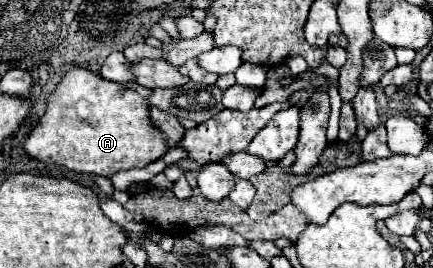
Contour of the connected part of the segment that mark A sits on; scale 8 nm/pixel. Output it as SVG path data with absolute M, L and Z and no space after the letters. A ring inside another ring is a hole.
M75 68L75 70L67 72L67 76L59 82L55 94L51 96L51 100L47 104L45 116L35 126L35 130L29 134L29 138L25 142L25 150L33 158L47 162L47 164L65 166L67 170L73 170L73 172L85 172L85 174L97 174L97 176L111 178L119 170L145 168L147 164L161 158L169 150L169 146L165 144L165 134L159 128L157 130L153 128L153 122L149 116L149 106L135 90L129 90L117 82L109 82L89 70ZM79 104L89 104L89 108L95 108L95 122L79 118L79 112L77 112Z

